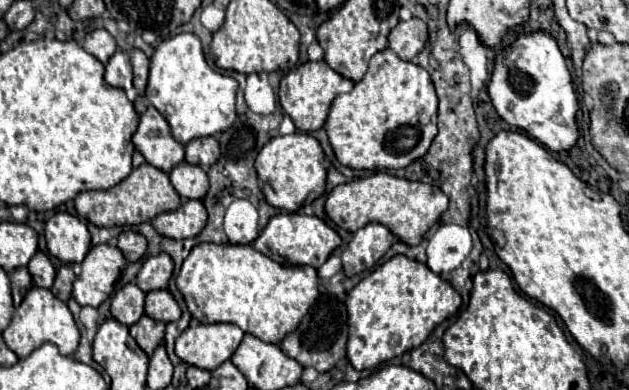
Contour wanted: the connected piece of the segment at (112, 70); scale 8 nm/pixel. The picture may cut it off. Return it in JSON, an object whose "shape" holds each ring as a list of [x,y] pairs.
{"shape":[[[116,51],[110,61],[106,63],[106,73],[104,73],[104,79],[108,85],[112,87],[118,87],[118,89],[124,89],[128,99],[134,101],[138,97],[134,85],[132,85],[132,65],[130,65],[130,57],[128,53],[124,51]]]}

